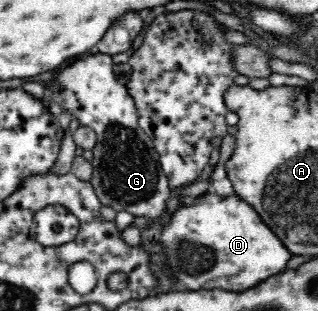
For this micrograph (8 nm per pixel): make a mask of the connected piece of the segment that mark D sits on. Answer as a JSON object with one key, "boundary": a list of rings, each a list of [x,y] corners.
{"boundary":[[[211,189],[194,199],[191,205],[180,206],[162,226],[158,242],[164,253],[164,266],[170,270],[168,280],[180,283],[185,289],[224,289],[244,291],[256,283],[268,279],[286,269],[292,254],[280,243],[280,239],[266,227],[258,213],[237,196],[222,198]]]}

